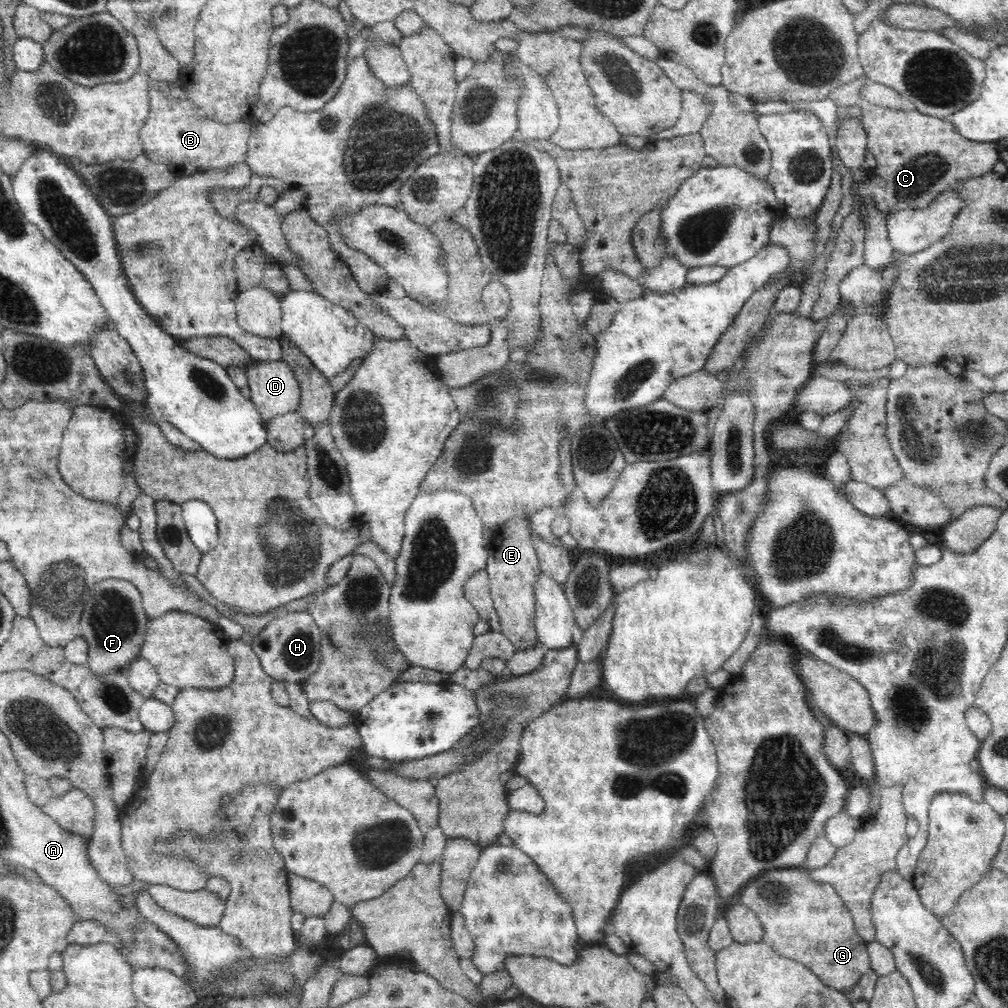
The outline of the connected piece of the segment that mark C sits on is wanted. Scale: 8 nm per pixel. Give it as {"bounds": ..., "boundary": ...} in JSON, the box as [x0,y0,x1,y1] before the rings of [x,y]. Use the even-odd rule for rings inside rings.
{"bounds":[851,99,1000,216],"boundary":[[[862,99],[862,126],[867,132],[867,150],[876,157],[877,165],[868,178],[860,183],[853,183],[851,194],[853,202],[866,206],[866,200],[871,198],[875,207],[886,216],[898,210],[922,210],[928,208],[944,190],[954,186],[957,181],[982,176],[993,170],[1000,160],[1000,153],[992,142],[976,142],[962,137],[949,118],[938,118],[922,114],[918,109],[912,112],[892,109],[886,106],[870,104]]]}

